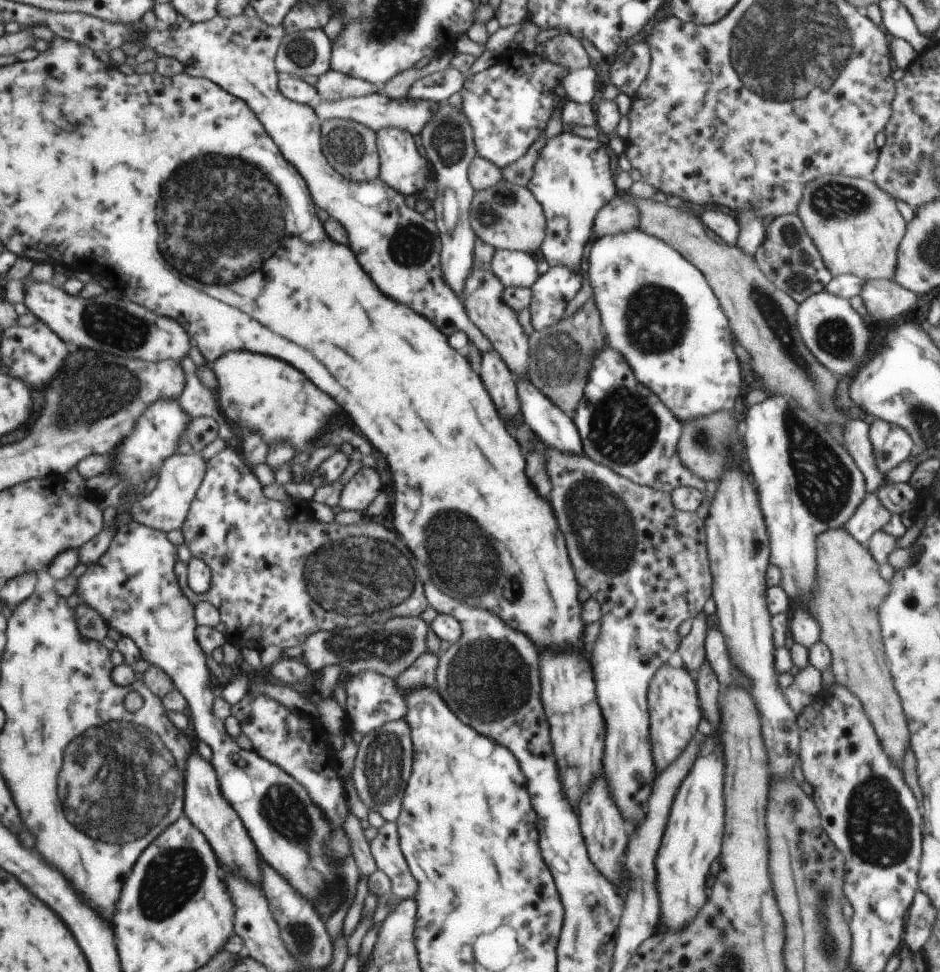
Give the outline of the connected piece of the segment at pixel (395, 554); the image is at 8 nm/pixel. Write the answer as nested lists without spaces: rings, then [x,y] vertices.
[[[228,447],[209,462],[207,478],[182,530],[185,535],[185,544],[191,549],[193,556],[202,559],[213,572],[211,589],[205,594],[196,594],[190,588],[187,562],[179,562],[177,574],[182,589],[185,590],[185,594],[194,605],[197,606],[203,601],[211,601],[221,611],[223,622],[227,626],[227,640],[240,646],[242,649],[250,648],[262,652],[272,646],[278,646],[282,649],[295,646],[304,647],[304,644],[318,632],[330,632],[347,627],[357,628],[361,623],[371,623],[372,621],[386,622],[397,617],[421,617],[429,607],[424,588],[422,588],[422,582],[420,582],[420,578],[416,576],[416,572],[414,572],[414,568],[410,564],[410,556],[406,554],[408,552],[406,544],[392,530],[384,528],[378,522],[371,522],[369,517],[366,517],[365,520],[356,525],[342,526],[340,522],[327,524],[316,518],[312,504],[312,500],[306,501],[290,497],[285,502],[280,502],[280,500],[270,500],[268,496],[264,496],[264,484],[254,476],[250,466],[244,462],[244,458],[234,448]]]

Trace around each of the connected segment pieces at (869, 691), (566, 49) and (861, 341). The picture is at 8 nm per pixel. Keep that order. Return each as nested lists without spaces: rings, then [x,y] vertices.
[[[844,528],[830,529],[818,535],[817,538],[817,574],[818,588],[814,594],[810,594],[806,600],[802,600],[802,606],[816,617],[821,625],[821,641],[830,649],[832,654],[831,669],[834,672],[835,683],[844,686],[846,690],[854,693],[860,700],[862,708],[872,722],[872,728],[878,735],[878,740],[888,754],[888,758],[894,762],[894,766],[903,766],[902,756],[910,744],[910,734],[906,726],[905,712],[902,712],[901,697],[898,696],[896,682],[892,682],[892,668],[886,664],[886,652],[880,632],[880,614],[878,608],[890,596],[888,592],[892,586],[878,574],[878,562],[870,554],[866,545],[861,544],[850,532]]]
[[[569,33],[550,38],[544,44],[544,50],[543,55],[549,62],[563,67],[568,72],[591,67],[590,58],[584,46]]]
[[[821,291],[799,304],[797,309],[797,328],[802,341],[808,346],[810,353],[825,368],[834,374],[848,374],[862,364],[862,356],[866,354],[870,342],[870,330],[864,320],[850,306],[844,297]]]

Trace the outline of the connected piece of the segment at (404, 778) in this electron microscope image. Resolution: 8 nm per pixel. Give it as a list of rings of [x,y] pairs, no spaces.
[[[399,719],[380,730],[362,736],[352,777],[362,802],[369,811],[376,811],[386,822],[397,822],[402,800],[413,771],[412,730],[408,722]]]

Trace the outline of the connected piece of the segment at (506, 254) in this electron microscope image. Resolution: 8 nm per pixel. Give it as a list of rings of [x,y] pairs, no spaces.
[[[496,250],[490,269],[504,287],[531,288],[540,276],[533,255],[523,251]]]

